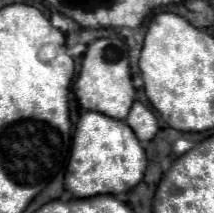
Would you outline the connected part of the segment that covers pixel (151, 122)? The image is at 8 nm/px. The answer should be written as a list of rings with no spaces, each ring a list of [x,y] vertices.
[[[139,101],[133,103],[133,107],[127,115],[127,125],[133,129],[133,133],[137,135],[139,141],[149,141],[157,133],[157,117],[153,115],[153,111],[149,107],[145,107]]]

